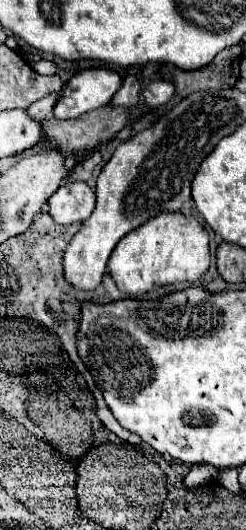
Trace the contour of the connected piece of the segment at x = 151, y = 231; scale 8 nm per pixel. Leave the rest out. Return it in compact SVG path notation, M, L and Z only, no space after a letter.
M182 212L160 214L140 228L132 230L114 248L108 260L108 272L118 290L132 298L148 298L160 288L168 288L180 282L196 282L210 266L208 232L196 218L186 218Z

